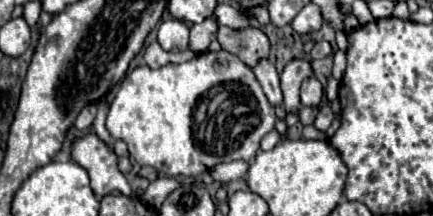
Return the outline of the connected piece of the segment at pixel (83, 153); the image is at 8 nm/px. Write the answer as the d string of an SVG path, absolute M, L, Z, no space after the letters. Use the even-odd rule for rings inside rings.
M94 132L78 136L72 140L70 158L88 170L90 186L96 198L102 198L112 192L130 194L130 184L126 176L118 170L118 156L114 144L102 142Z

